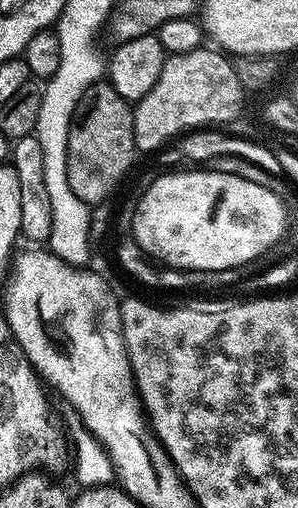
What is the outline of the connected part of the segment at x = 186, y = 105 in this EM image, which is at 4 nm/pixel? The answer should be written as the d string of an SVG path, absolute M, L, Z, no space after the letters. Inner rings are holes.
M207 50L168 55L157 85L134 104L135 145L140 152L158 152L167 143L166 139L171 141L192 129L227 123L238 117L245 90L235 72L235 64L222 50Z

